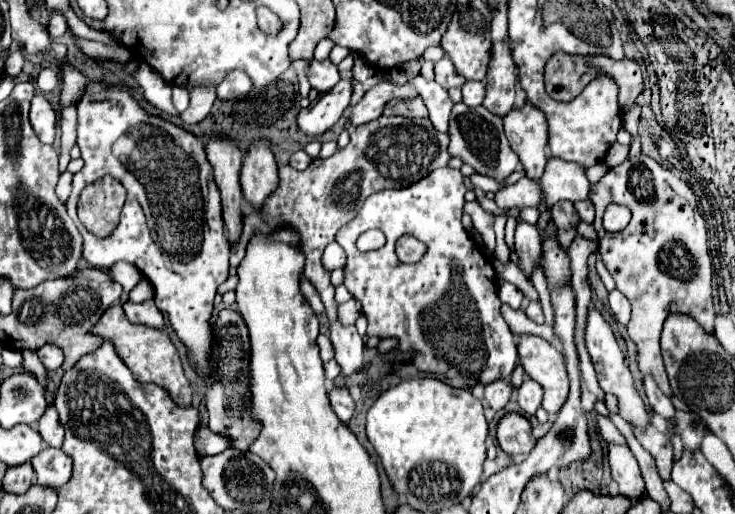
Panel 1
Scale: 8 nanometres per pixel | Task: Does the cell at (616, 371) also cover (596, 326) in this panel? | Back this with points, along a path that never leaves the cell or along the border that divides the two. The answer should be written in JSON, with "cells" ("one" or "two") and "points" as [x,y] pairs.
{"cells":"one","points":[[611,349]]}

